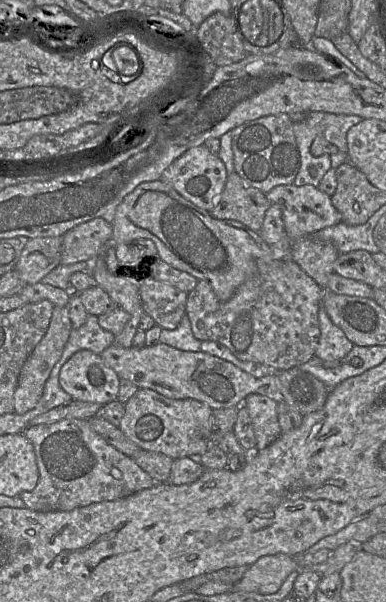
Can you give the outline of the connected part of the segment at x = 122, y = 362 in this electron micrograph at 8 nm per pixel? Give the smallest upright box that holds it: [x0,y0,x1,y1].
[100,343,281,410]

